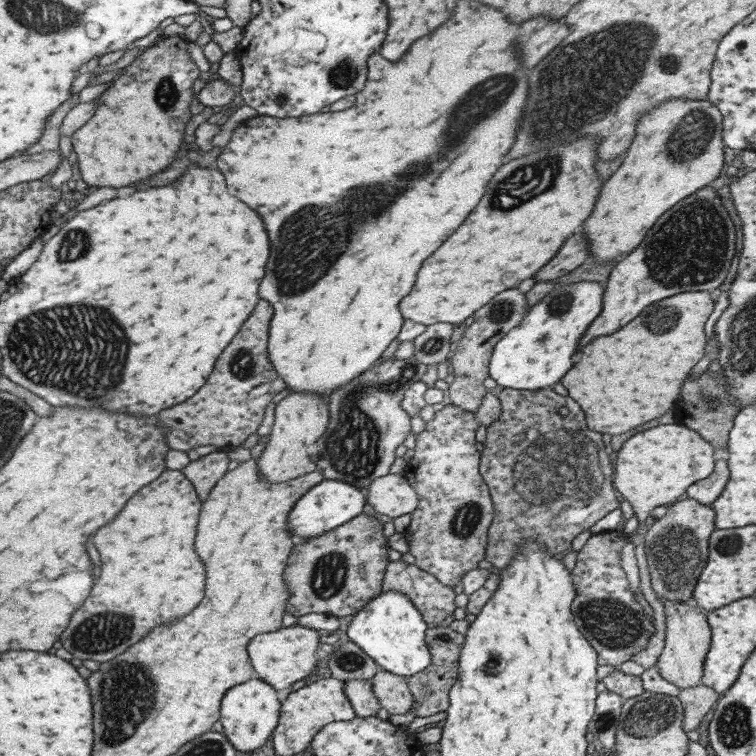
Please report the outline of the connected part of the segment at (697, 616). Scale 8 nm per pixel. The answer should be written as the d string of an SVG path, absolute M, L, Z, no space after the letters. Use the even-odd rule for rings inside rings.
M664 601L666 606L674 606L676 613L666 615L665 645L656 666L662 678L675 684L679 689L692 688L703 682L703 668L706 654L711 643L711 630L707 616L700 613L698 605L693 602Z

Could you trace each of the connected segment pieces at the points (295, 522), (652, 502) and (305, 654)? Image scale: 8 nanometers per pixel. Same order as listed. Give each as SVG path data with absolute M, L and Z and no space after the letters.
M324 479L298 499L290 511L286 526L295 541L318 538L356 518L363 512L366 503L366 490L341 480Z
M664 424L634 434L618 450L614 460L613 487L632 505L640 521L659 506L675 503L696 480L714 470L714 448L698 434L680 424Z
M302 625L280 627L277 631L267 632L250 639L247 646L249 660L260 680L273 686L285 695L290 686L315 672L316 650L320 647L320 632Z

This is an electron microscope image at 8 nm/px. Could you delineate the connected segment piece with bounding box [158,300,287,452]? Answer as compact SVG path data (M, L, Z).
M260 300L250 318L244 322L242 330L234 340L226 346L222 356L218 358L218 364L214 366L214 372L210 373L207 381L186 402L171 406L168 410L162 410L158 414L162 426L168 428L168 436L165 437L169 447L174 450L188 452L197 446L212 444L220 449L231 449L240 446L244 440L255 432L264 420L264 410L272 398L287 387L281 376L275 371L274 365L268 358L268 326L272 318L272 306L266 300Z

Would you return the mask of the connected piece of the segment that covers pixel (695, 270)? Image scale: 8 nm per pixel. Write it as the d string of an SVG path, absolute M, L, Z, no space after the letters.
M710 185L678 202L650 228L642 242L624 256L609 274L603 292L603 307L580 340L580 348L590 340L618 332L636 318L648 304L681 292L716 293L724 282L736 254L736 228L722 199Z

